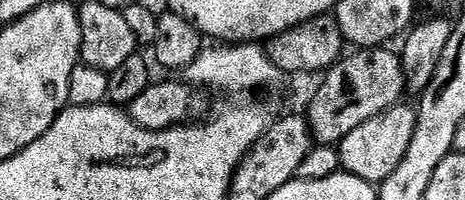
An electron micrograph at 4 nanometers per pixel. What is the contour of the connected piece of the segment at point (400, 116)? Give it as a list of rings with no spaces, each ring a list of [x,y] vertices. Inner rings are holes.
[[[398,103],[392,109],[384,109],[379,115],[367,119],[351,135],[347,135],[339,143],[341,169],[370,183],[386,181],[407,155],[407,147],[413,138],[417,126],[417,115],[414,106]]]

